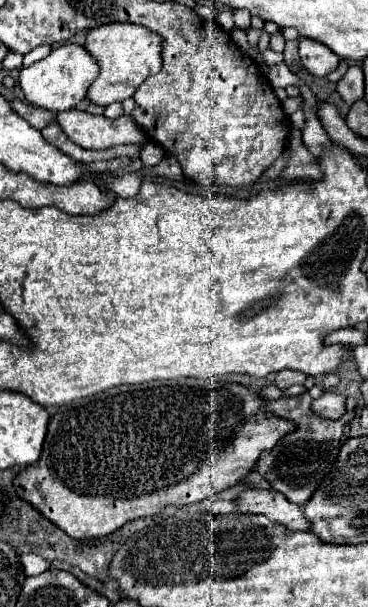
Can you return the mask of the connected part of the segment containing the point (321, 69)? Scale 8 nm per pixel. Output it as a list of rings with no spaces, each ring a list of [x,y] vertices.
[[[300,38],[300,60],[314,76],[328,76],[340,64],[340,58],[330,48],[310,38]]]

